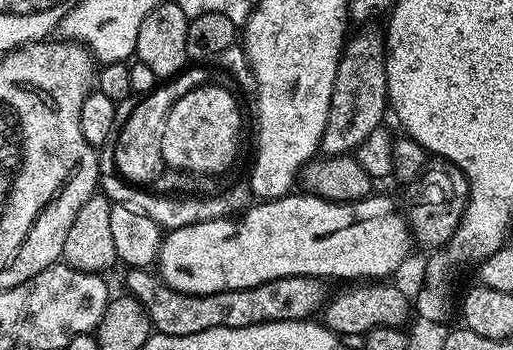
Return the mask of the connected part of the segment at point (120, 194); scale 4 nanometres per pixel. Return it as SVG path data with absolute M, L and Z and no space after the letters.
M112 170L101 171L98 188L113 204L127 206L131 212L150 218L150 222L154 222L162 230L194 226L198 222L222 220L239 213L245 207L244 196L240 192L220 192L217 196L167 196L164 192L144 192L148 190L129 184Z

